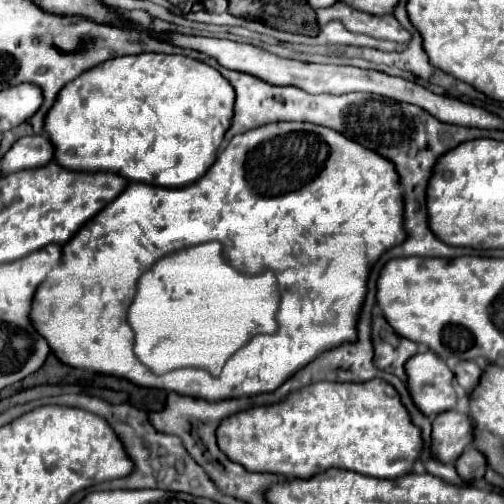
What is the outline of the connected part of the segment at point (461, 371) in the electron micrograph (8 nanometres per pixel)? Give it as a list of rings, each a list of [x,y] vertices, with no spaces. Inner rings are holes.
[[[461,362],[455,370],[455,382],[465,392],[465,396],[469,396],[475,390],[481,376],[483,376],[483,370],[475,362]]]

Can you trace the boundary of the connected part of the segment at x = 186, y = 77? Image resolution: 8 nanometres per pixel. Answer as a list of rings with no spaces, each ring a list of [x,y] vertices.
[[[169,54],[123,56],[103,62],[67,84],[45,120],[45,130],[55,144],[55,160],[69,170],[115,172],[129,180],[179,188],[199,180],[215,162],[233,120],[233,104],[233,86],[199,60]]]

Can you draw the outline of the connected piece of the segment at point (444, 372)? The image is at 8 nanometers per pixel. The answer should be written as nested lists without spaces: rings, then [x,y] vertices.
[[[431,350],[415,354],[407,362],[407,376],[413,402],[425,416],[455,408],[453,372]]]

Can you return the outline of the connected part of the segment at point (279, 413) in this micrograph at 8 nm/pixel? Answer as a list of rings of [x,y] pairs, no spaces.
[[[367,380],[363,384],[311,384],[271,406],[255,406],[225,418],[217,428],[217,444],[229,460],[249,472],[269,472],[285,478],[311,478],[329,468],[353,470],[375,478],[399,478],[413,472],[423,440],[421,430],[411,422],[397,390],[385,380]]]

